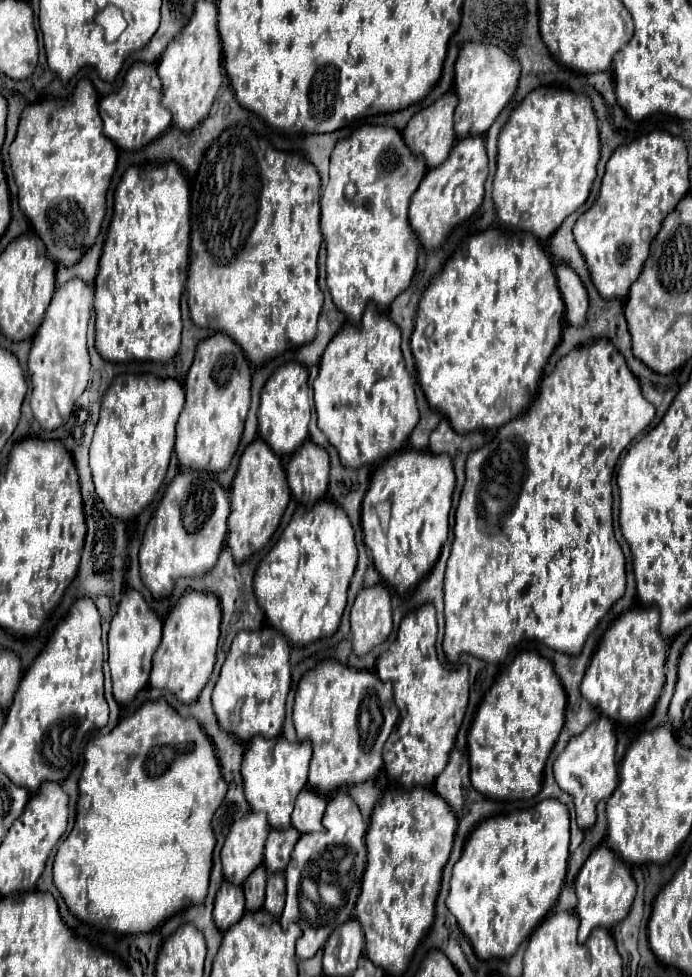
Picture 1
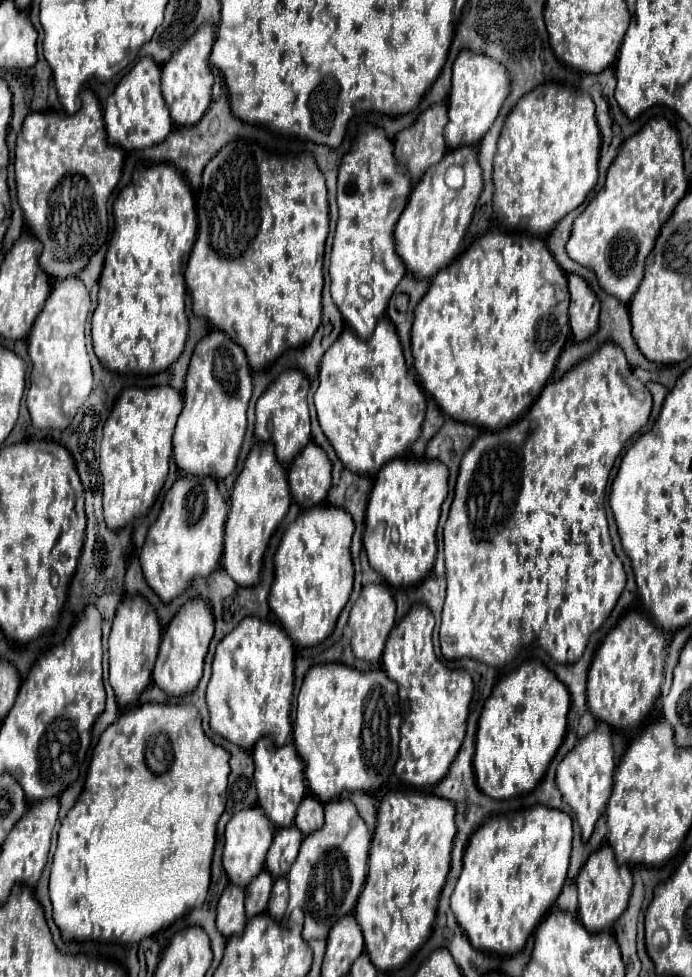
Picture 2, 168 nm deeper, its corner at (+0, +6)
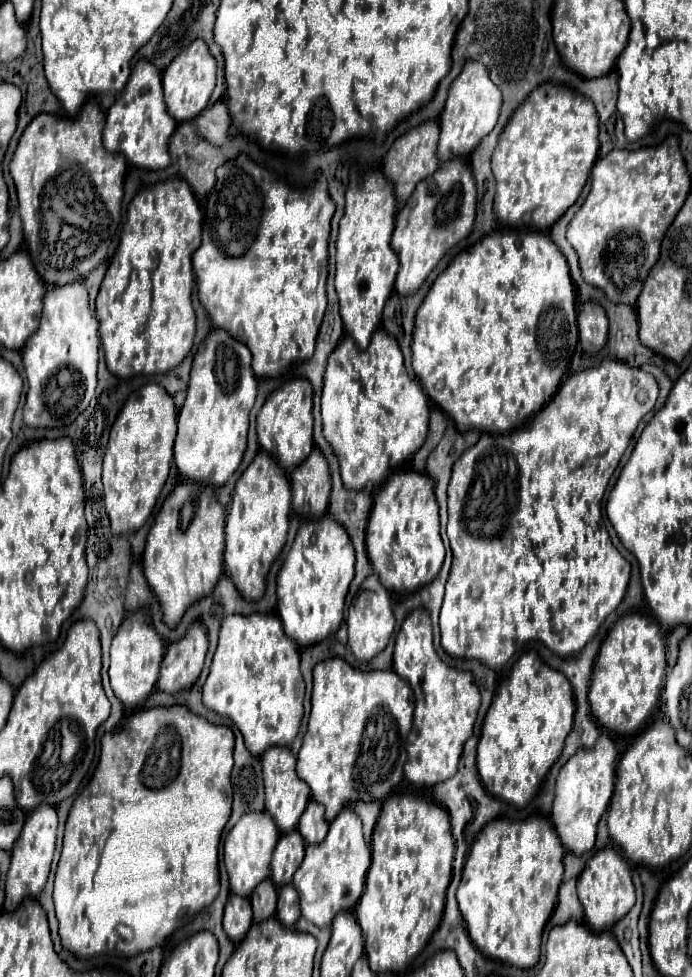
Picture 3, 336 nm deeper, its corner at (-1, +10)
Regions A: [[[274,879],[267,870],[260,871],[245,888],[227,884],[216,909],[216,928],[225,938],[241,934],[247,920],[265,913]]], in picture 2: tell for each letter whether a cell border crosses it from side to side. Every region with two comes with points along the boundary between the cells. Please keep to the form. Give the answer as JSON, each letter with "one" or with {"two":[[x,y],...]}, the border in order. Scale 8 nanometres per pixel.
{"A":{"two":[[245,888],[244,911],[248,918]]}}

